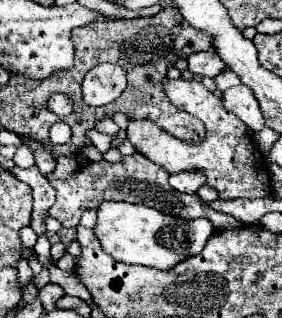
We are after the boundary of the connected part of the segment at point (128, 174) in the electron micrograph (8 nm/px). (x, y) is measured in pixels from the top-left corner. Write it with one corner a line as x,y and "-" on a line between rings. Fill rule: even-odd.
136,153
132,157
126,157
120,163
108,163
108,161
88,163
76,175
72,175
72,179
66,179
66,181
58,181
50,173
48,175
48,181
56,189
56,203
50,207
48,215
54,217
54,219
58,219
62,223
62,227
78,227
78,221
80,221
82,211
84,209
98,209
98,205
102,201
142,203
142,205
154,207
154,209
158,209
158,211
162,211
166,215
180,217
180,219
186,219
186,221
188,219
206,217
206,219
212,221
214,227
218,227
218,231
244,226
242,222
236,220
234,217
210,209
204,201
200,201
198,195
186,195
186,193
174,191
168,185
168,173
166,173
166,169
162,169
156,163
148,161
140,153

